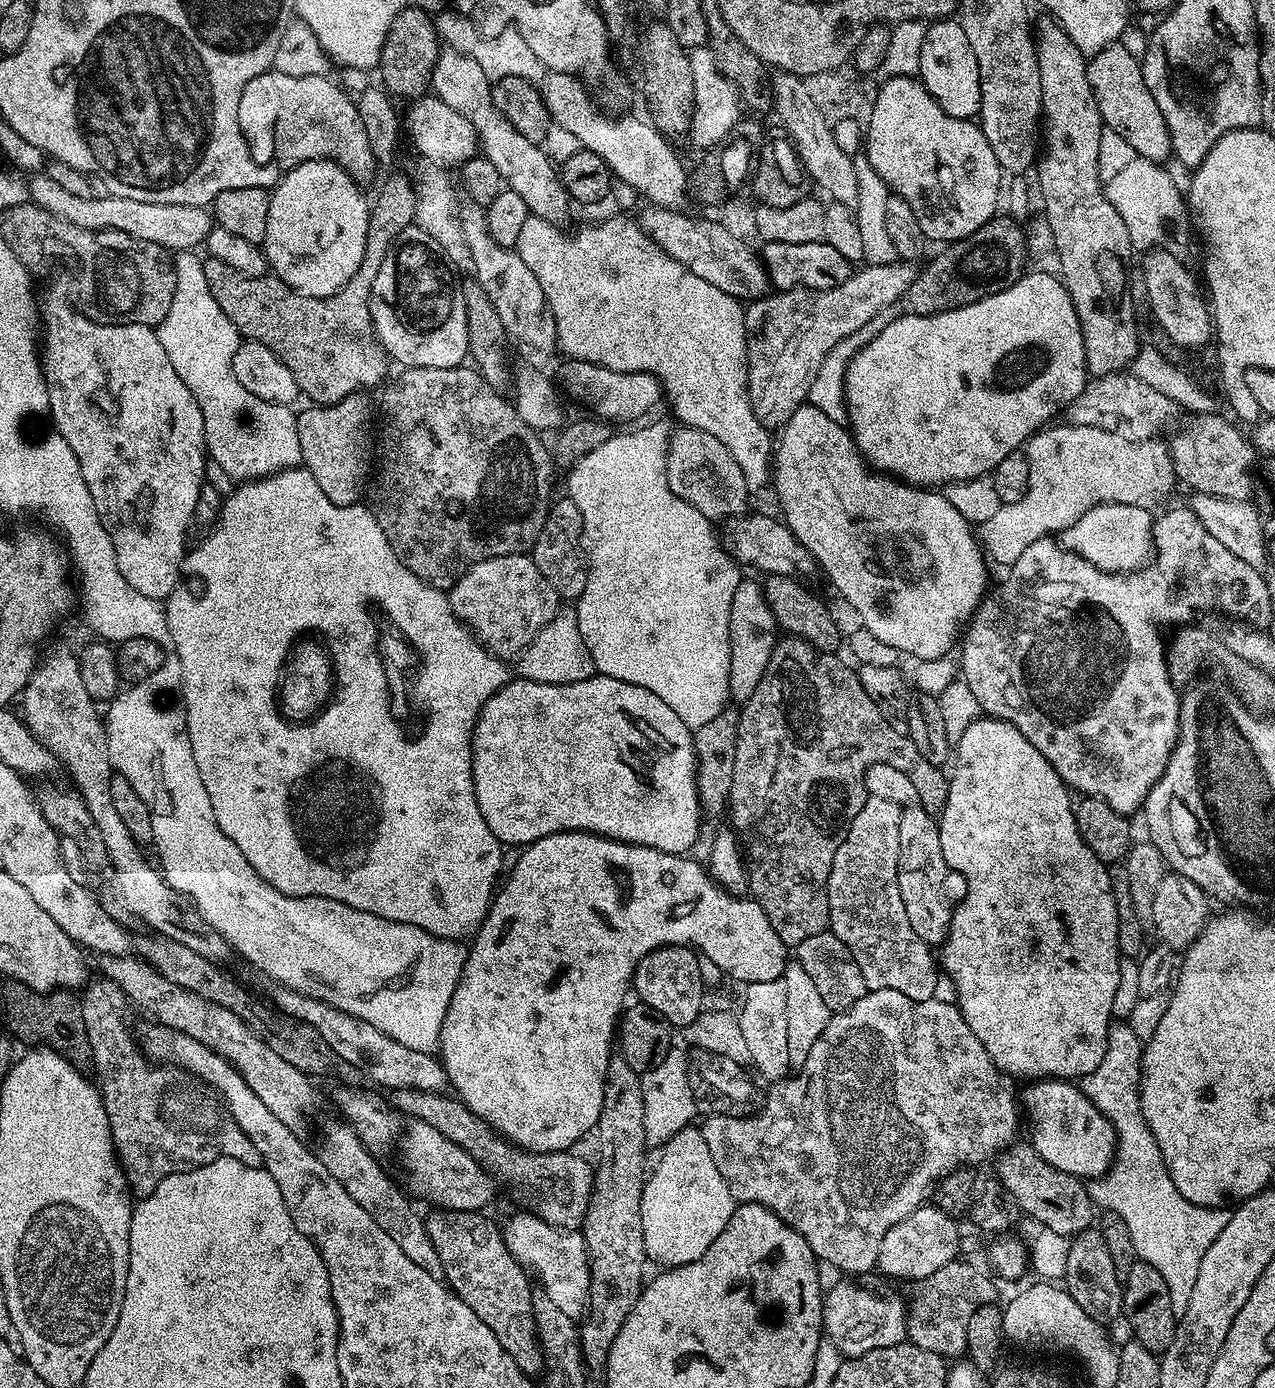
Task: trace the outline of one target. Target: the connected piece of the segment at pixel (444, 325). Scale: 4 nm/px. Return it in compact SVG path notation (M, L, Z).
M415 226L398 234L386 258L382 258L370 298L372 330L400 366L459 368L469 359L464 289L452 269L442 246Z

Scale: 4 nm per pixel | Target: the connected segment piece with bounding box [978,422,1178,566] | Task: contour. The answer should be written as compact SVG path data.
M1067 422L1061 423L1061 428L1052 428L1053 426L1045 426L1039 432L1034 433L1028 440L1026 445L1026 455L1030 462L1030 486L1026 490L1026 498L1022 498L1022 502L1014 502L1013 504L1001 504L996 514L985 521L978 524L978 543L987 559L993 565L1004 564L1010 566L1026 551L1026 546L1038 542L1038 538L1043 536L1052 536L1053 534L1063 533L1064 529L1074 526L1074 522L1078 522L1078 518L1082 518L1082 514L1086 514L1086 510L1090 510L1099 504L1136 504L1140 508L1149 510L1155 509L1155 504L1160 504L1172 492L1172 487L1177 487L1176 471L1174 470L1174 462L1172 455L1168 452L1168 444L1163 439L1154 440L1129 440L1127 436L1120 435L1119 432L1107 432L1106 430L1098 430L1094 426L1074 426Z

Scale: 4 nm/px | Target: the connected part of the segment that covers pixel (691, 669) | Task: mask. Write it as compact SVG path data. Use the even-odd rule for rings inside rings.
M624 430L614 434L598 450L590 450L581 456L575 464L571 465L568 476L567 495L578 506L584 523L584 543L588 557L588 577L586 578L586 590L575 601L576 616L571 612L571 607L561 607L560 611L552 617L552 621L538 633L527 648L520 653L519 675L525 680L534 682L546 682L547 684L569 684L578 682L581 678L589 675L595 669L601 676L618 678L618 682L630 682L634 686L642 686L642 690L650 690L650 694L658 694L686 726L695 730L698 726L706 726L710 718L714 718L719 712L725 711L729 703L728 679L730 678L730 642L728 641L728 627L730 626L730 610L734 590L740 585L742 579L741 565L733 560L723 543L716 541L712 533L713 521L708 520L690 502L678 498L668 488L668 460L656 458L656 446L632 446L632 430Z

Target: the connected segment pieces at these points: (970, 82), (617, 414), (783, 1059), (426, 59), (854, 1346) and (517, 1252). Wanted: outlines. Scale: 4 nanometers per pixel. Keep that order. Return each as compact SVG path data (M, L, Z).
M945 18L928 24L926 42L922 42L918 79L926 91L940 103L950 118L970 120L980 115L982 86L978 74L978 62L974 50L970 50L970 38L962 30L959 19Z
M582 360L562 361L558 370L561 391L586 406L595 417L618 424L636 422L645 409L663 397L663 388L653 375L645 372L624 373Z
M780 977L747 985L744 992L744 1004L738 1019L750 1051L750 1064L768 1080L767 1083L773 1084L785 1079L792 1068L787 1053L786 984Z
M406 6L396 13L394 22L387 32L386 42L382 44L378 73L382 76L383 87L395 97L413 100L423 95L431 85L433 68L442 50L440 35L435 21L420 8Z
M840 1278L832 1289L824 1292L824 1327L823 1335L827 1343L833 1344L840 1351L841 1357L861 1356L870 1350L878 1350L882 1346L894 1346L905 1343L908 1334L908 1310L905 1301L896 1296L879 1296L860 1284L851 1284L851 1279Z
M531 1211L517 1212L501 1229L507 1249L529 1273L538 1276L541 1289L562 1314L575 1320L581 1319L587 1311L589 1285L586 1283L586 1266L580 1238L550 1230Z

